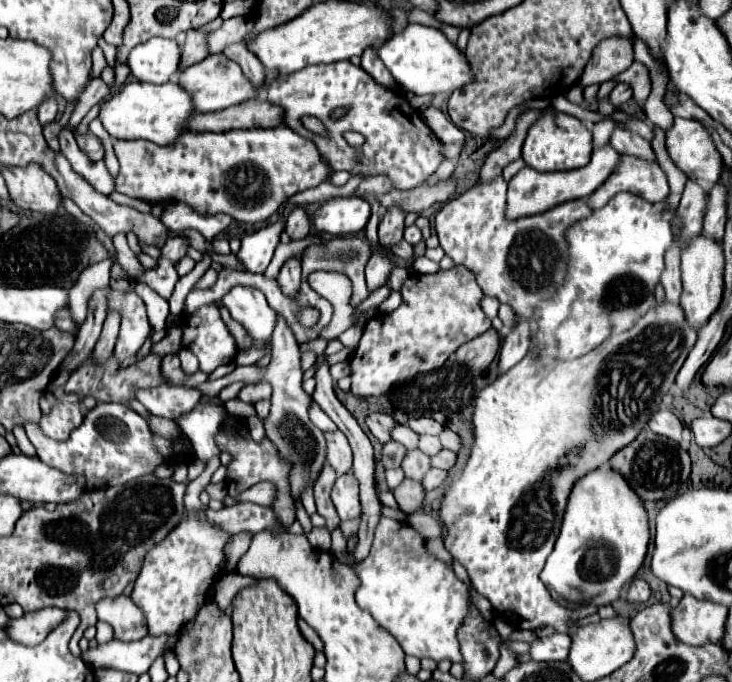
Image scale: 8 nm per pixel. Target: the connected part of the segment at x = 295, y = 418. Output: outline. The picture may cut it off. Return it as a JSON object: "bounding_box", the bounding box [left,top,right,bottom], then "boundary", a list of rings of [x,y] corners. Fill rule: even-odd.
{"bounding_box":[199,313,325,497],"boundary":[[[277,313],[277,321],[275,321],[275,329],[273,329],[273,351],[271,351],[271,361],[265,367],[259,365],[249,365],[249,367],[237,367],[233,373],[215,379],[215,381],[205,381],[199,391],[203,391],[203,395],[219,395],[219,391],[225,385],[231,385],[235,381],[243,381],[243,383],[261,383],[267,381],[273,385],[273,397],[271,397],[271,413],[269,417],[263,421],[265,423],[265,437],[269,437],[271,441],[275,441],[275,445],[279,447],[279,453],[285,461],[289,461],[293,465],[289,481],[291,481],[291,495],[293,497],[301,497],[301,489],[307,483],[315,483],[319,471],[325,465],[325,439],[323,439],[323,431],[317,429],[311,419],[309,419],[309,405],[311,405],[311,397],[303,391],[301,381],[303,381],[303,369],[301,369],[301,351],[299,351],[299,343],[291,331],[291,327],[287,325],[287,321]]]}

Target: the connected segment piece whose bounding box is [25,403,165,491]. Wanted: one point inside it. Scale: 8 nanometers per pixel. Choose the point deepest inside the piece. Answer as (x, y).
(114, 445)

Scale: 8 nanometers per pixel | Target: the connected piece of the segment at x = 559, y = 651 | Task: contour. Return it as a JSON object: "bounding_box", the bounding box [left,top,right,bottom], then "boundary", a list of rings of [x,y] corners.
{"bounding_box":[531,633,571,661],"boundary":[[[553,633],[543,639],[535,639],[531,643],[531,659],[533,661],[565,661],[569,655],[571,637],[565,633]]]}

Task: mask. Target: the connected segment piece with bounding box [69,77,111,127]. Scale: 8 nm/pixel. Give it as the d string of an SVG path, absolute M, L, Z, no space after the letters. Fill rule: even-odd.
M101 77L93 79L93 81L87 85L87 91L83 91L81 97L79 97L79 103L77 103L77 107L75 107L73 115L71 115L71 121L69 121L71 127L77 127L77 125L81 123L81 119L87 115L87 111L89 111L93 105L97 105L101 99L107 99L109 95L111 95L109 85L107 85Z

